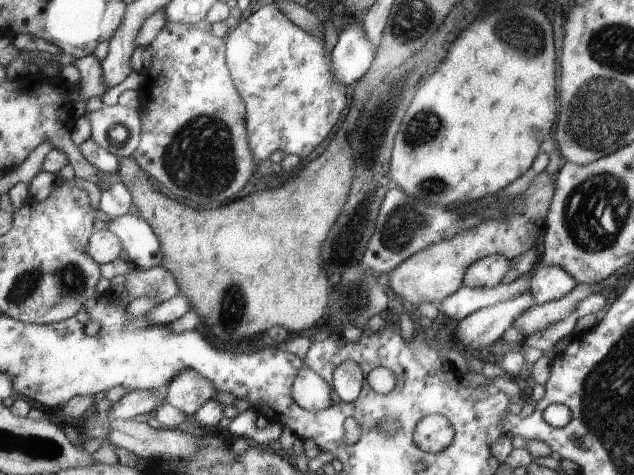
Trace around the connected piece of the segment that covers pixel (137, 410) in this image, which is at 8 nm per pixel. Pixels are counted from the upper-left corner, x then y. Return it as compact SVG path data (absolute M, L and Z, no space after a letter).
M165 388L129 391L105 414L110 419L133 419L134 416L150 413L166 405L164 391Z

